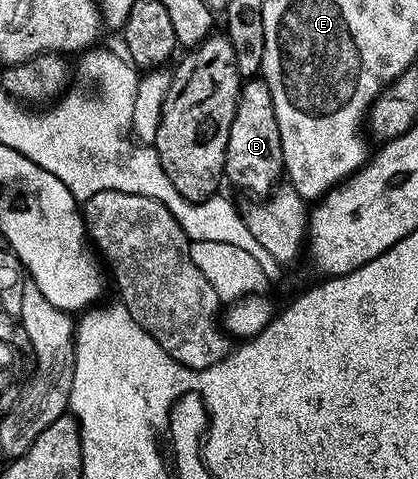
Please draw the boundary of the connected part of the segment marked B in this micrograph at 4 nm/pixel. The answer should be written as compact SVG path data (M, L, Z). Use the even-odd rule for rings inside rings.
M261 78L248 79L240 87L237 110L233 114L233 126L227 139L226 183L243 192L252 192L252 197L263 198L280 183L283 175L281 130L277 130L273 94L269 94L269 86Z

